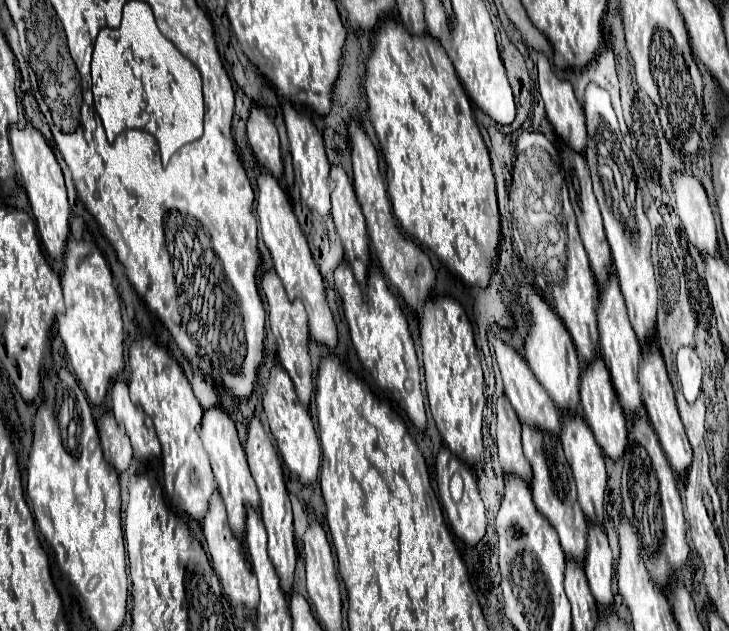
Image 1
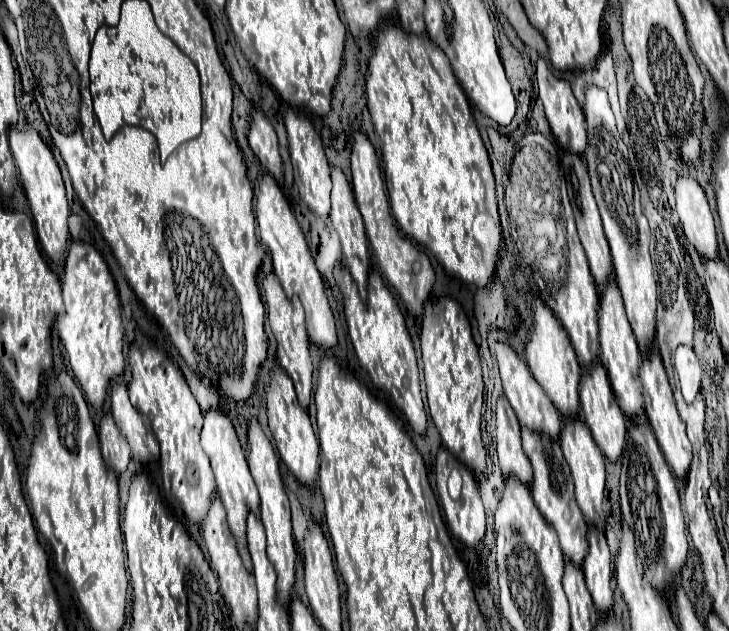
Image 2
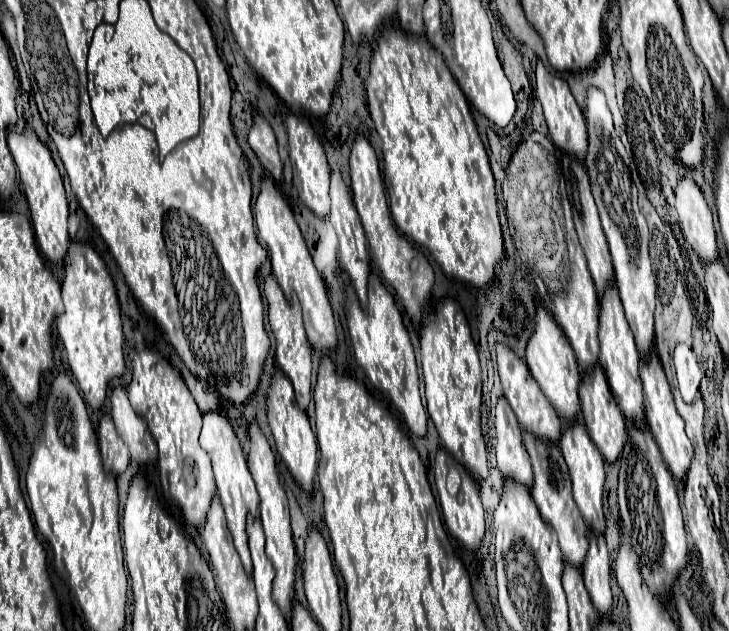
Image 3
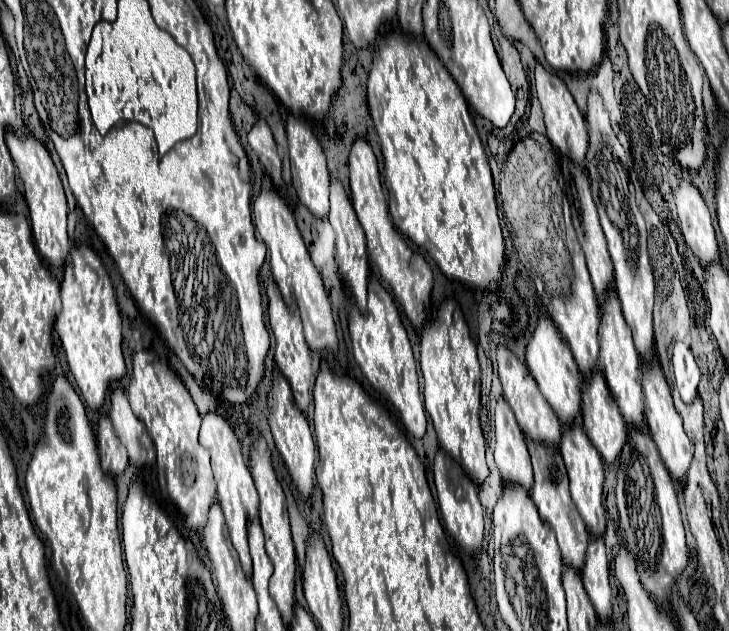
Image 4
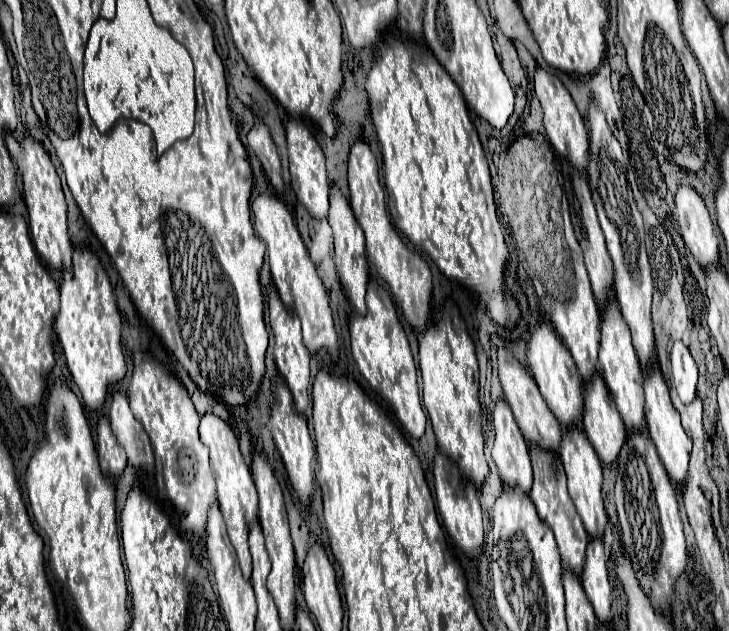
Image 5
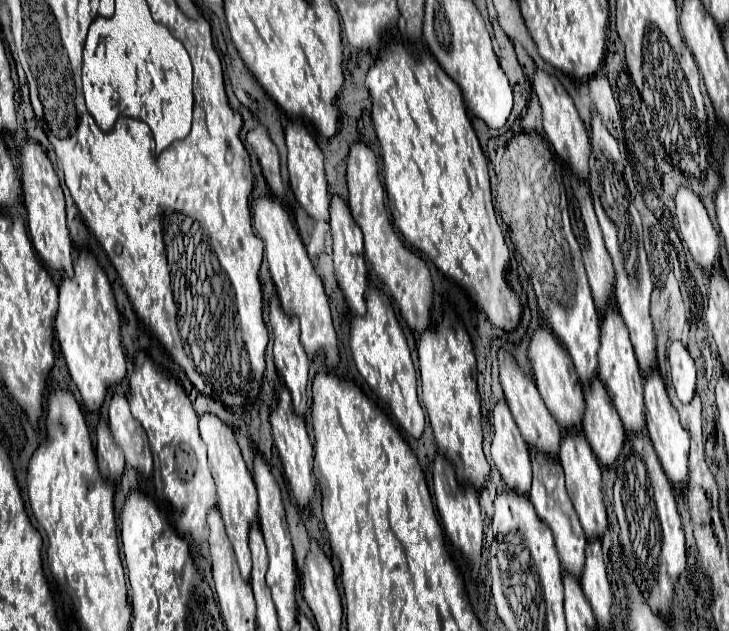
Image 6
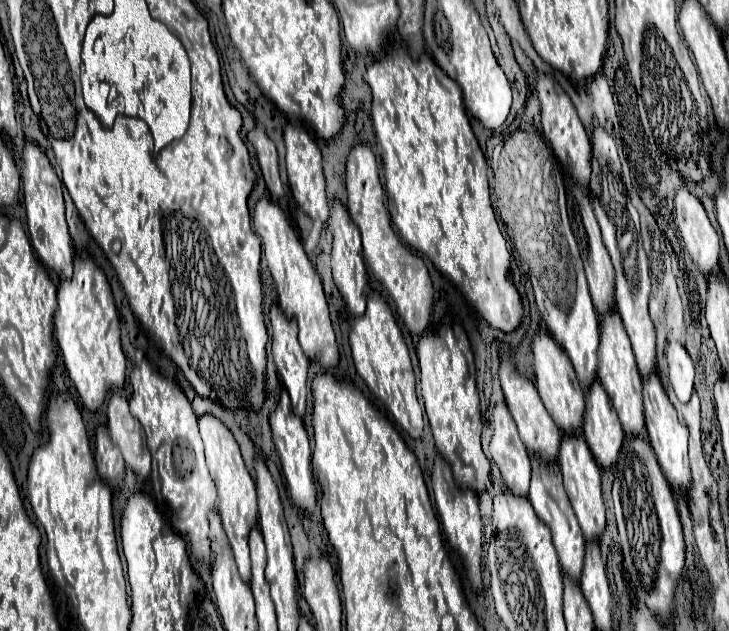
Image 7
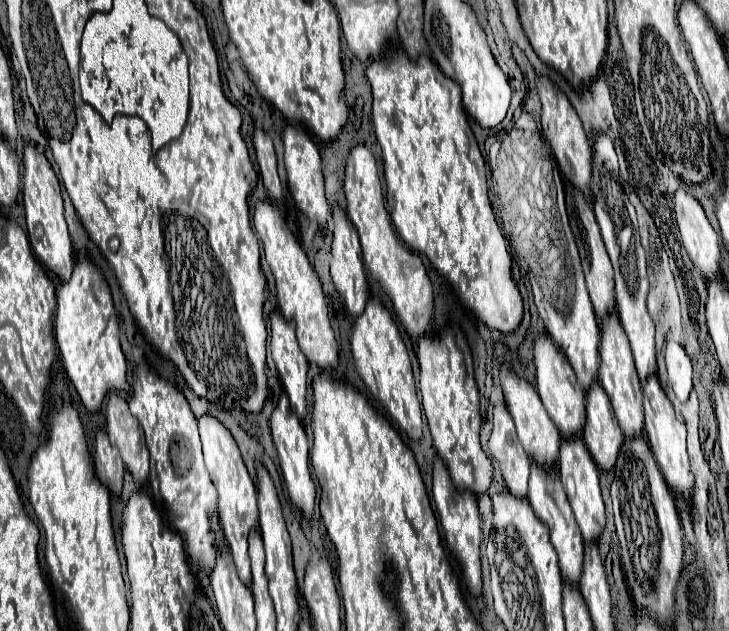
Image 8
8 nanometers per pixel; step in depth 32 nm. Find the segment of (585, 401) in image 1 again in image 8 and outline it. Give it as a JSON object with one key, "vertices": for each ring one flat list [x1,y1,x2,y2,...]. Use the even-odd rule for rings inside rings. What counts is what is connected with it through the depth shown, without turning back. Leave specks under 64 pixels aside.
{"vertices":[[598,382,586,394,586,426,584,426,584,444,600,470,612,470,622,446,624,434,612,416,612,406,604,388]]}

